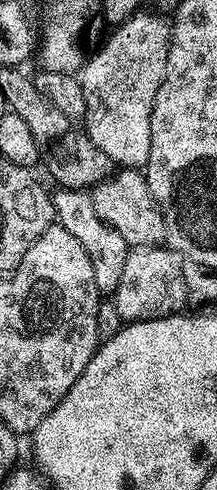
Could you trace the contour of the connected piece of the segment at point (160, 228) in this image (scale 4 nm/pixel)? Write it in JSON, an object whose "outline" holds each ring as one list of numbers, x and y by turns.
{"outline":[[116,170,90,188,89,194,93,201,93,209,97,209,97,217,117,229,117,233,125,237,128,248,157,247,166,240,163,210,157,205,147,184,146,174,142,170]]}

